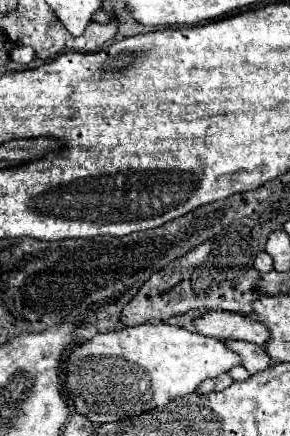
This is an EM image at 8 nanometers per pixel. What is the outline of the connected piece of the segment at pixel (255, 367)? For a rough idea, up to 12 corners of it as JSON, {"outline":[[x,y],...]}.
{"outline":[[251,342],[225,344],[243,358],[249,374],[259,374],[271,366],[263,346]]}

